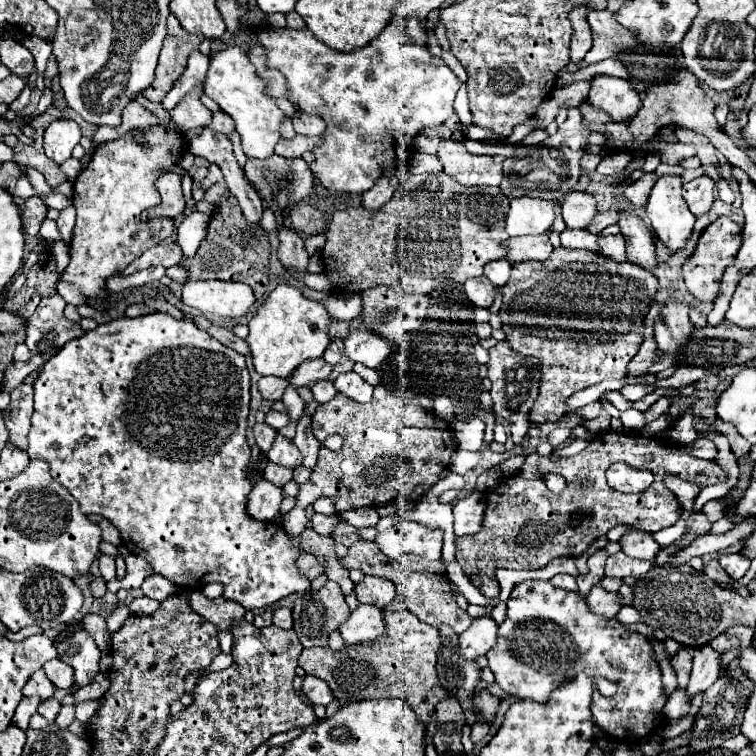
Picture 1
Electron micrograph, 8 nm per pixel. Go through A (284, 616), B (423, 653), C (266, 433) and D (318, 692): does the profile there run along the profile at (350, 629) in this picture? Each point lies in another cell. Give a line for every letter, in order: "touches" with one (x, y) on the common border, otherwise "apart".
A: apart
B: touches (372, 640)
C: apart
D: apart

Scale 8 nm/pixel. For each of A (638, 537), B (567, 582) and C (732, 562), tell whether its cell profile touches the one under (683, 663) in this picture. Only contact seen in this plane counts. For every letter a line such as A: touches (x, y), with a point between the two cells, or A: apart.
A: apart
B: apart
C: apart

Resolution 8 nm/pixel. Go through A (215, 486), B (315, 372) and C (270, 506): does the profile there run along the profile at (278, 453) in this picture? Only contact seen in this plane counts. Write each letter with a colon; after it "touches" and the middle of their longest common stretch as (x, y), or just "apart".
A: apart
B: apart
C: apart

